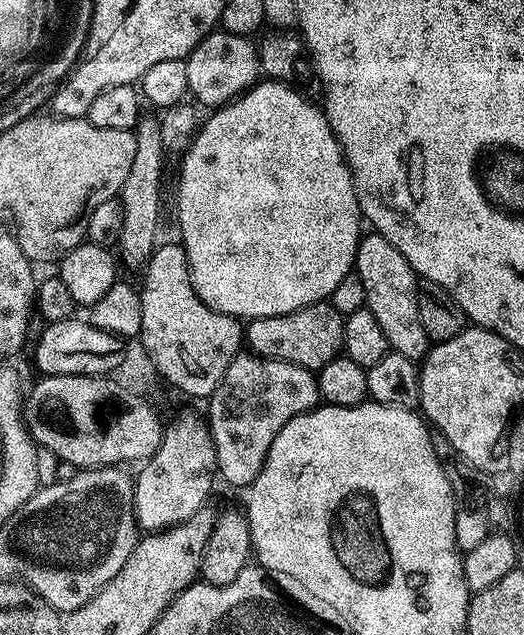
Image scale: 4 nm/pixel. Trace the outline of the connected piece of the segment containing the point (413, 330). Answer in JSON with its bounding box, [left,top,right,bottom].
[353,231,432,362]

